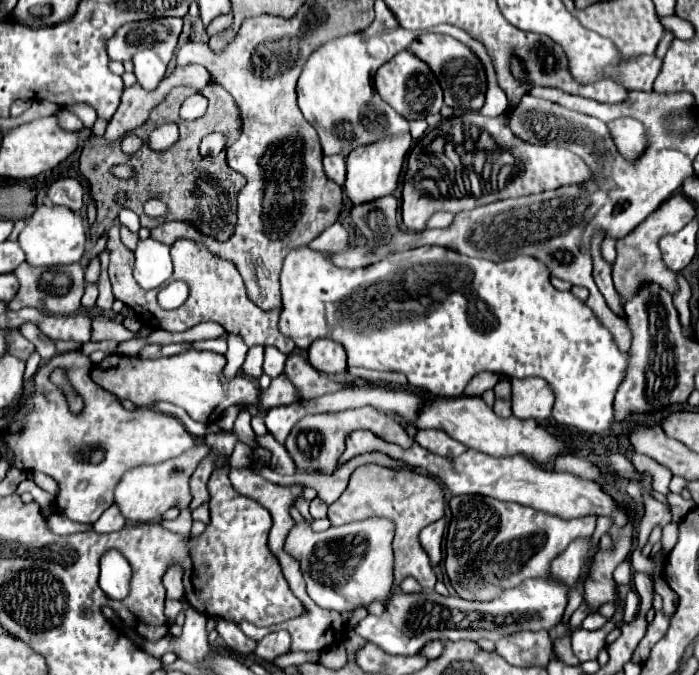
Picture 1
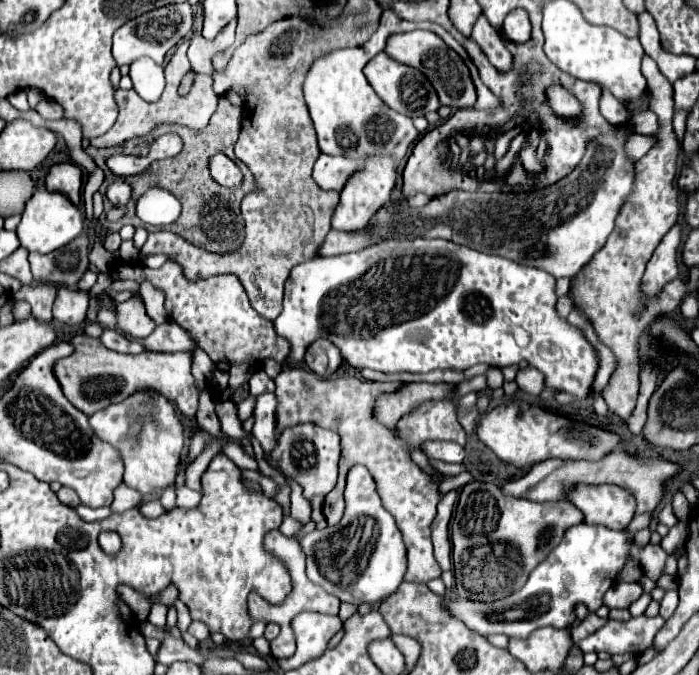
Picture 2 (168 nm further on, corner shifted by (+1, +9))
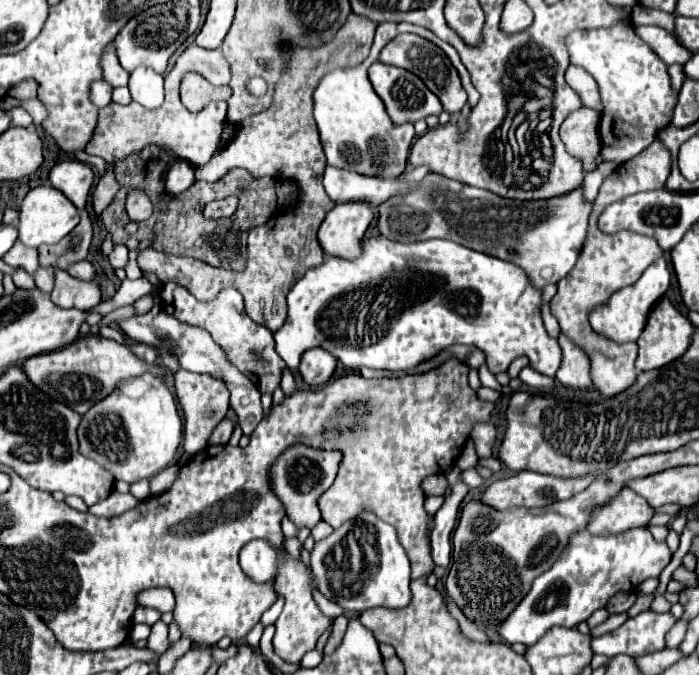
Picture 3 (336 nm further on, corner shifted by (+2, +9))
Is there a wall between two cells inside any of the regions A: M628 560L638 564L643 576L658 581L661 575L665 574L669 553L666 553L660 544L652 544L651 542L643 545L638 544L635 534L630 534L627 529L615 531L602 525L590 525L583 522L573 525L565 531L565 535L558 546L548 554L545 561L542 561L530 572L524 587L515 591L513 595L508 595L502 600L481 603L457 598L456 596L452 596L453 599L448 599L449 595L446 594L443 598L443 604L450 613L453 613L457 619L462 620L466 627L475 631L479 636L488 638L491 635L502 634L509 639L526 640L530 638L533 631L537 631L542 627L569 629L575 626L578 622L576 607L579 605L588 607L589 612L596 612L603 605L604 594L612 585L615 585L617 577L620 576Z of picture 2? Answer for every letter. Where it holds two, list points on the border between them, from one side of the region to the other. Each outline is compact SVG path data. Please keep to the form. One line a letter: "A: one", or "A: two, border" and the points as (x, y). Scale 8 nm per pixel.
A: one

